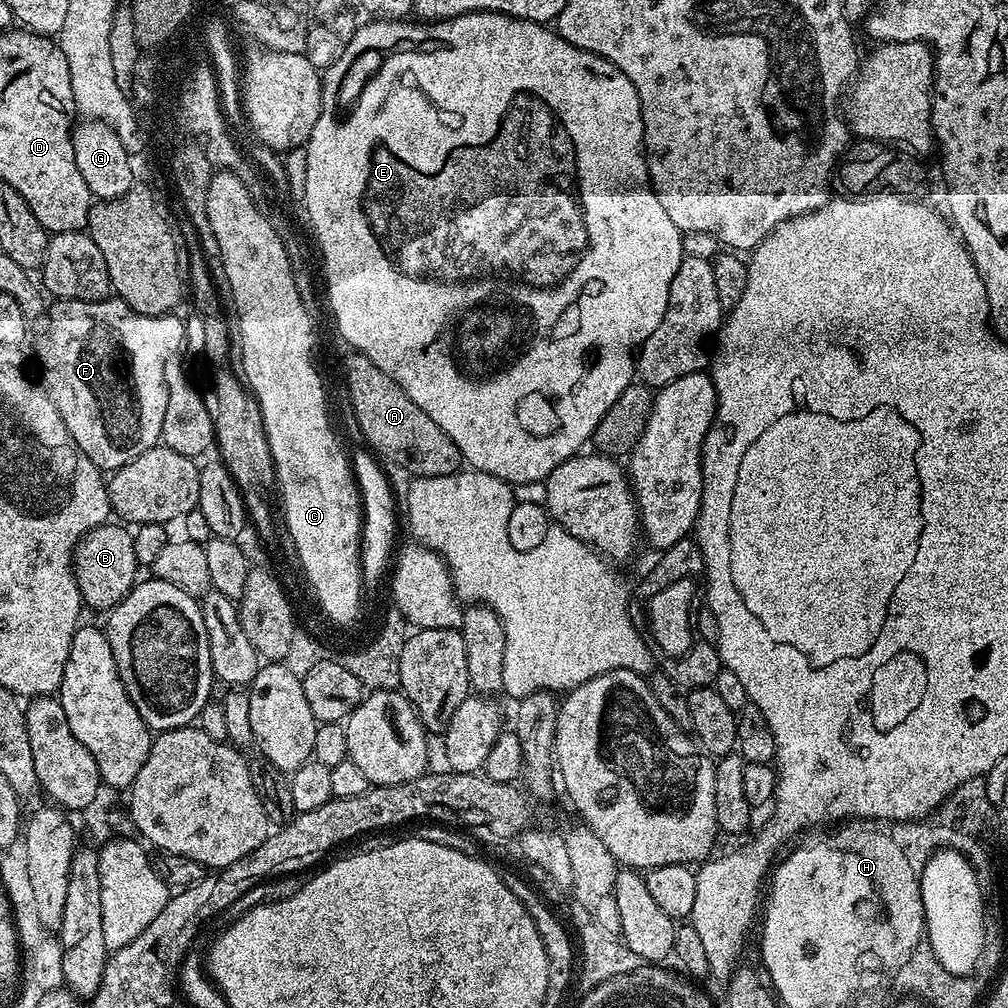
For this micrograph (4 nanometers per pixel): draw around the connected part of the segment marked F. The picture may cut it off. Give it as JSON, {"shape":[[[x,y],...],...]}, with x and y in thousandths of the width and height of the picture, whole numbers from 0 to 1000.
{"shape":[[[108,296],[105,298],[62,298],[57,297],[55,301],[47,307],[46,320],[48,319],[48,330],[44,333],[44,338],[40,341],[40,365],[44,368],[44,377],[42,376],[43,384],[46,386],[48,394],[54,399],[54,403],[58,407],[58,411],[62,411],[62,419],[65,419],[65,427],[69,427],[69,435],[73,435],[73,438],[83,449],[92,456],[97,463],[101,466],[114,466],[119,463],[125,462],[131,455],[137,454],[145,446],[149,446],[150,443],[158,441],[160,439],[159,428],[161,427],[161,419],[165,415],[165,399],[167,398],[167,384],[165,383],[165,371],[169,364],[169,358],[171,352],[174,351],[178,345],[182,346],[185,341],[185,321],[182,316],[178,317],[178,313],[168,312],[166,313],[146,313],[145,312],[137,312],[130,304],[124,300],[124,298],[118,296]]]}

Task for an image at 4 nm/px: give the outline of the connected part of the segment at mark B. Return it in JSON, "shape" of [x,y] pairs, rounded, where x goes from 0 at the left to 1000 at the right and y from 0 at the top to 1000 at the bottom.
{"shape":[[[119,518],[99,520],[76,538],[75,547],[71,550],[71,564],[77,577],[79,594],[86,602],[88,599],[91,603],[110,605],[123,596],[127,586],[136,578],[132,529],[125,525]]]}

